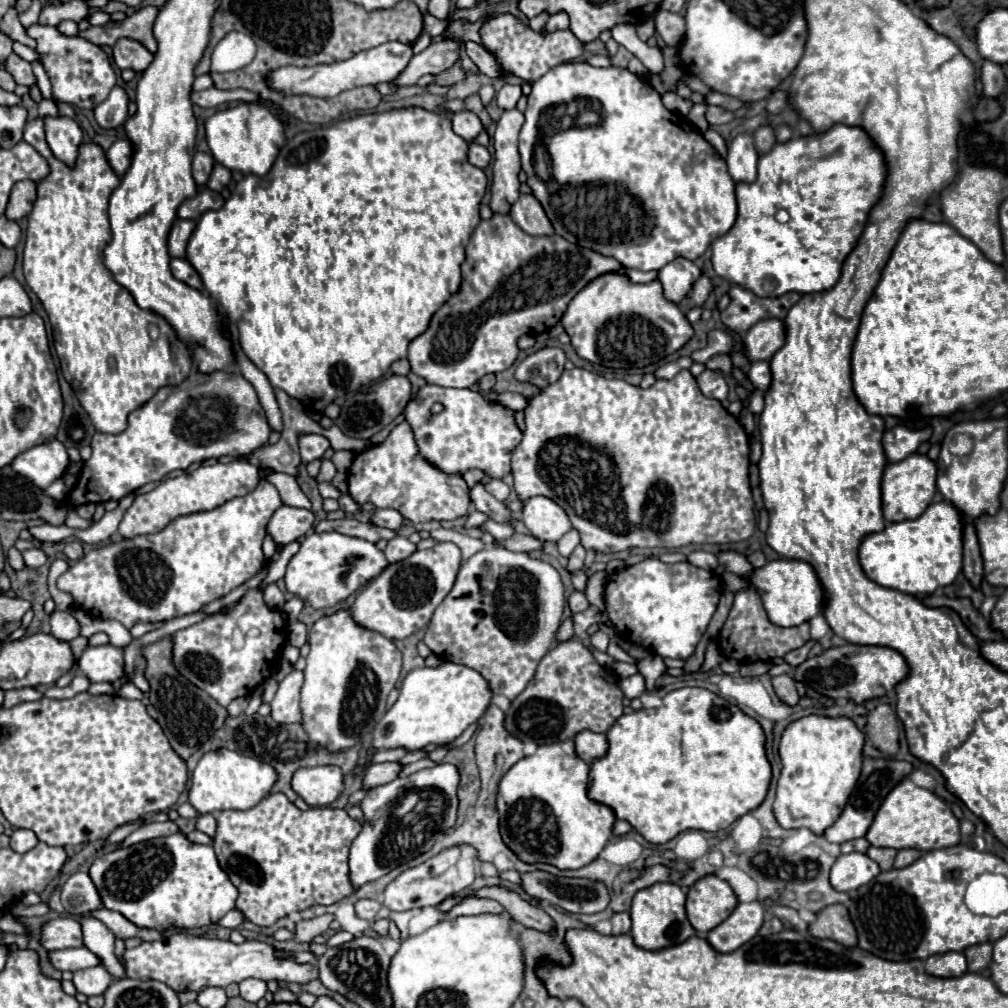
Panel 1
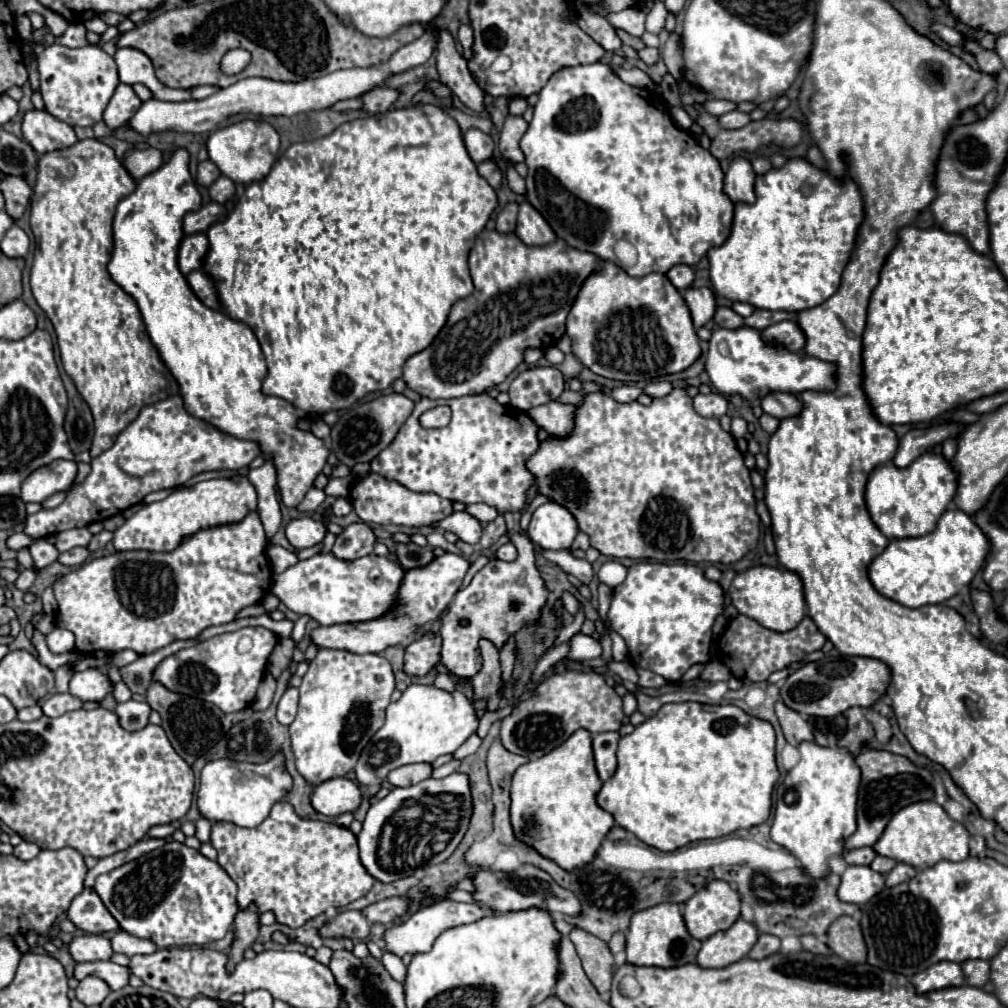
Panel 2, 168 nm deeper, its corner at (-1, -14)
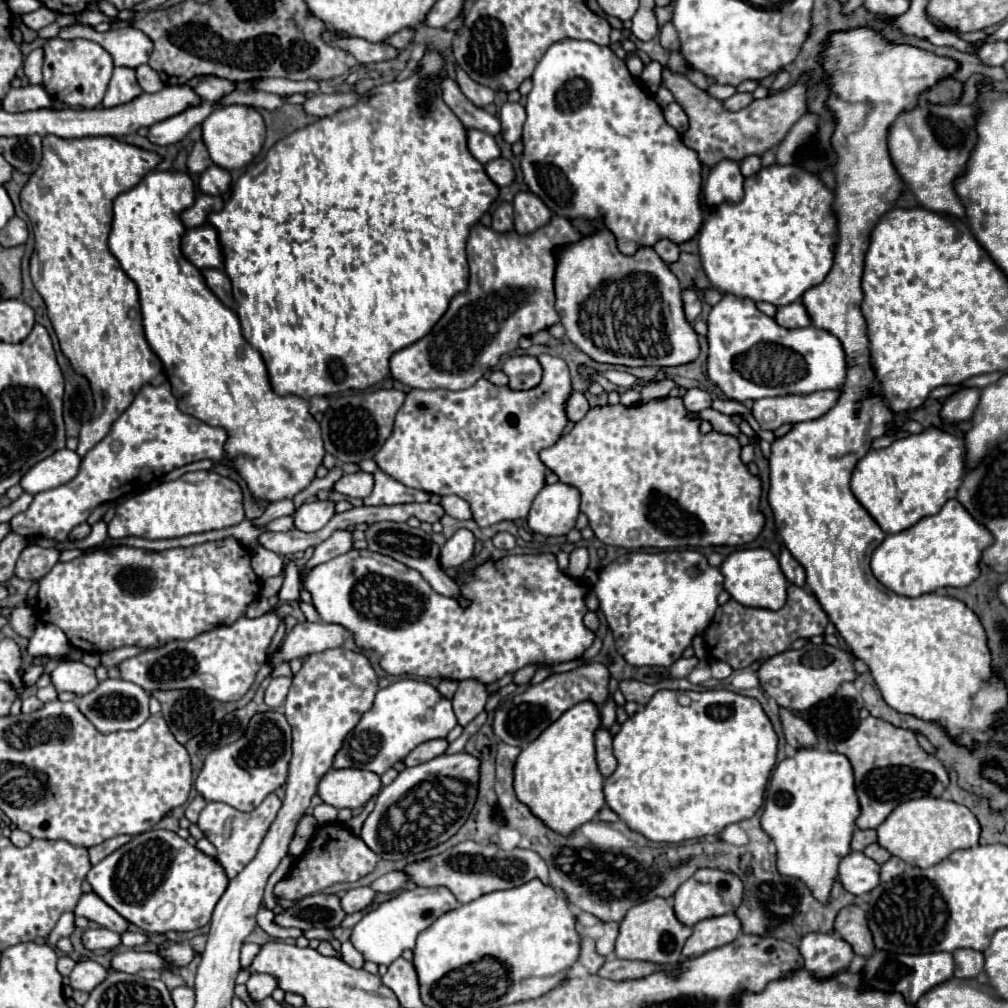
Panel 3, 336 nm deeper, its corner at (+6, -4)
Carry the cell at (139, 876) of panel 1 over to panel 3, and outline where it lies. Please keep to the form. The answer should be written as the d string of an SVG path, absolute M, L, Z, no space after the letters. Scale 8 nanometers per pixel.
M148 830L136 834L128 844L92 866L86 878L92 890L108 906L112 906L122 918L126 918L130 924L138 926L148 934L166 934L170 930L190 932L210 924L210 912L214 912L214 904L218 904L218 896L222 896L228 884L228 876L216 858L200 852L196 846L190 846L184 838L170 830Z

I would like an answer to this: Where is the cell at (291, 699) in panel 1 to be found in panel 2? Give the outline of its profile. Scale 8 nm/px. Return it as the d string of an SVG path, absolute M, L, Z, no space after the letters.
M287 688L277 704L277 720L281 724L289 726L293 722L293 718L297 716L297 702L299 702L299 690Z

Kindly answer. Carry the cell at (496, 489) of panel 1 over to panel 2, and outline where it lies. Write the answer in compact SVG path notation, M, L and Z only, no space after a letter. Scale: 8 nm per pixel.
M467 504L465 512L471 514L475 520L479 520L481 524L487 524L497 518L497 510L493 510L491 506L485 506L485 504Z

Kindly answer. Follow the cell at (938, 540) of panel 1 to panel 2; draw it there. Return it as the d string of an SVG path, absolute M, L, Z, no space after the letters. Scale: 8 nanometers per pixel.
M947 510L937 528L919 538L891 540L883 554L879 554L869 566L869 578L877 592L909 606L919 608L925 604L941 604L965 588L977 570L983 566L991 550L989 538L963 510Z

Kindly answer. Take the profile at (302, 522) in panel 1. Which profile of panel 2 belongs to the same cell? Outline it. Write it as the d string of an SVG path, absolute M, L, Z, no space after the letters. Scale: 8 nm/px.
M303 516L297 520L291 520L287 526L287 540L293 544L293 548L309 548L323 542L327 534L327 526L321 520L313 520L311 516Z

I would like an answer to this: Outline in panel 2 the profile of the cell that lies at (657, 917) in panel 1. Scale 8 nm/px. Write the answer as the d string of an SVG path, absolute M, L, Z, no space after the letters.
M665 902L657 904L649 910L641 910L633 914L631 926L627 930L627 962L635 966L659 966L659 968L673 968L673 966L685 966L695 962L697 952L701 948L701 942L695 940L683 922L679 904Z

